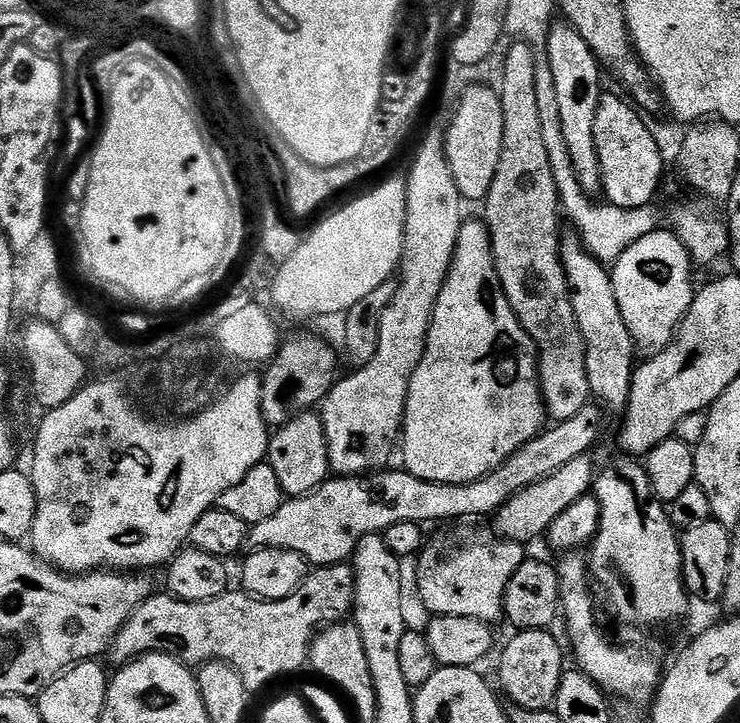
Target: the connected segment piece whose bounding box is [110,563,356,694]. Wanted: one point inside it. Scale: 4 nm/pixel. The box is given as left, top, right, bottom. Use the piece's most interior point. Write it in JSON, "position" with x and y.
{"position":[262,639]}

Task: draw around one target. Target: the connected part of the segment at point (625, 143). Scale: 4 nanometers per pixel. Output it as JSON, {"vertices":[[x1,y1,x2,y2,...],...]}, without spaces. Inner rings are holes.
{"vertices":[[601,95,598,114,594,114,594,146,598,150,604,183,602,196,607,203,619,208,646,208,653,203,660,188,664,156,651,130,644,125,645,117,623,95,620,96]]}

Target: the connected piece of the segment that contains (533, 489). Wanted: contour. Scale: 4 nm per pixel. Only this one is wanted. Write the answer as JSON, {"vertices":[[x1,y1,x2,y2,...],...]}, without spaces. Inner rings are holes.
{"vertices":[[591,455,574,458,574,462,566,462,566,466,562,466,562,470,554,470,554,474,550,474,546,478,526,486,518,494,514,494,514,498,510,498,494,513,495,535,522,545,527,545,528,540,536,540,539,536,541,539,554,522,554,518,558,518,558,514,562,514,562,510,574,506,574,502,578,502,578,498,589,495,594,484,592,459]]}

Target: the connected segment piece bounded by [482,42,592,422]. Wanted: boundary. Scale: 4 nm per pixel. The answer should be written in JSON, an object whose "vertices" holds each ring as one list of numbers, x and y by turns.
{"vertices":[[512,42,504,56,498,83,502,102,502,154,488,198,482,204,482,216,492,235,492,257,500,285,536,348,545,413,559,422,574,418,578,410,585,408,592,391,586,374,582,330,578,330,574,318,574,306,560,261,562,209,554,170,550,170,550,158,546,158,546,145,542,143,542,125,538,123,534,91,537,59,537,53,523,42]]}

